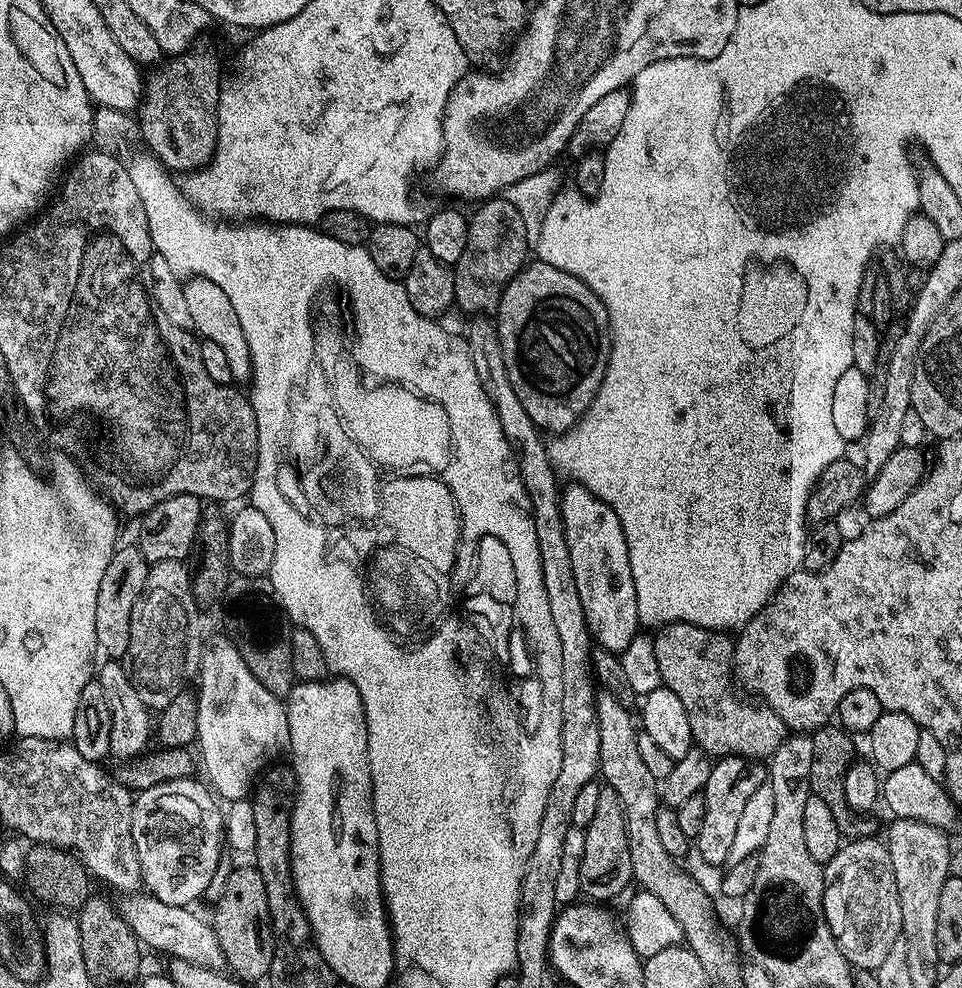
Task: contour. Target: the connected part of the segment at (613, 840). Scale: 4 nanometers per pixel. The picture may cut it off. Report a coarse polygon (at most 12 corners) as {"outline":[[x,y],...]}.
{"outline":[[601,787],[584,837],[581,893],[592,902],[633,883],[624,807]]}

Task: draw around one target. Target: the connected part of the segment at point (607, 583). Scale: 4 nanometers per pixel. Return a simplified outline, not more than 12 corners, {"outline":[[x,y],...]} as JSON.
{"outline":[[559,493],[588,631],[621,654],[640,623],[618,514]]}

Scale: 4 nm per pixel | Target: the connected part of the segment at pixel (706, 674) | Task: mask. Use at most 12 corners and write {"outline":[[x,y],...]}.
{"outline":[[665,624],[653,652],[695,747],[767,761],[782,718],[736,693],[734,640]]}

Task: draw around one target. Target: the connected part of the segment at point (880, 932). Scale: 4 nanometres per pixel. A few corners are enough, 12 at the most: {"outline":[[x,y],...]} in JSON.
{"outline":[[841,843],[824,917],[849,965],[875,970],[901,939],[890,854]]}

